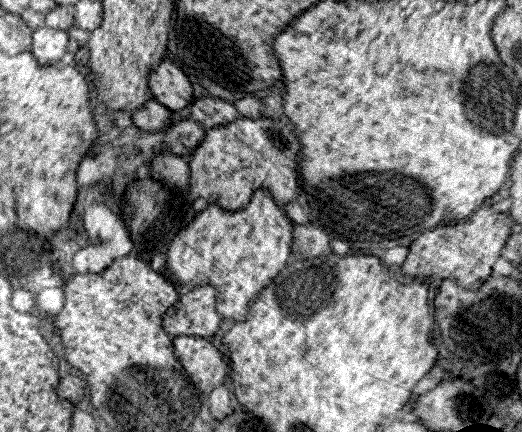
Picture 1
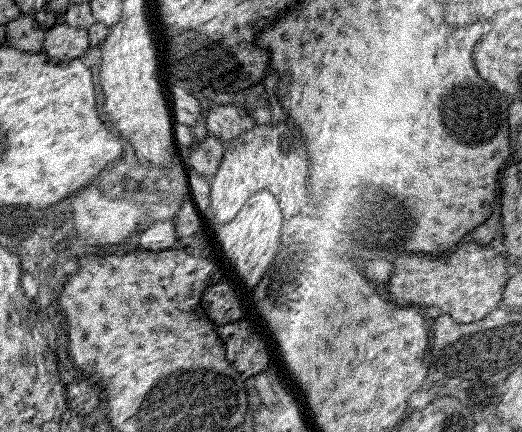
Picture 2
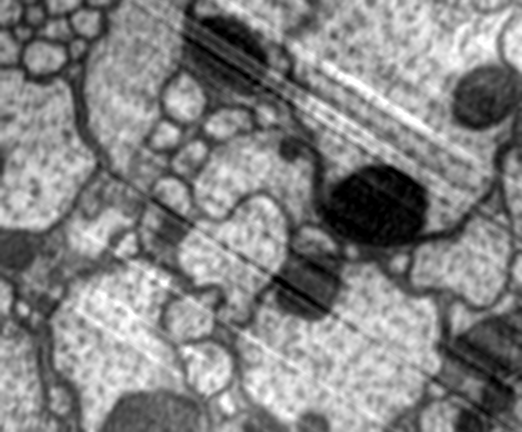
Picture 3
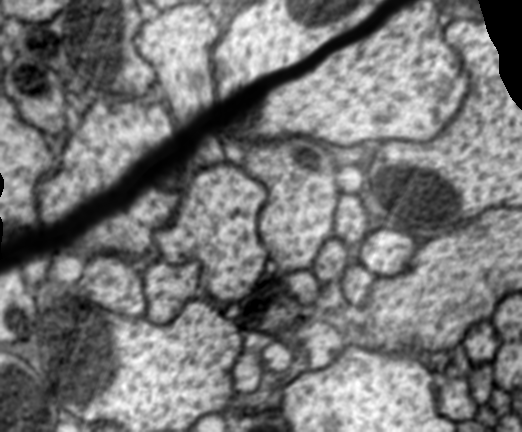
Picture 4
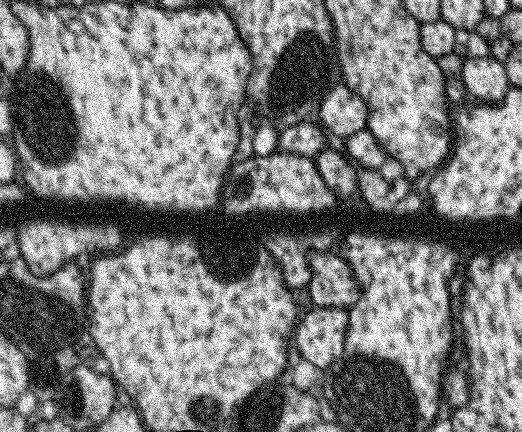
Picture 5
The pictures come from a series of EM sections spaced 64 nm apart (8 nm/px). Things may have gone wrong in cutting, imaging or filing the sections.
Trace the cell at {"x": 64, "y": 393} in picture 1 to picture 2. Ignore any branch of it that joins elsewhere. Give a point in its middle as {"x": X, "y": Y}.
{"x": 81, "y": 395}

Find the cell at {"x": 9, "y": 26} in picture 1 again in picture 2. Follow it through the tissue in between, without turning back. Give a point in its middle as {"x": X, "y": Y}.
{"x": 22, "y": 34}

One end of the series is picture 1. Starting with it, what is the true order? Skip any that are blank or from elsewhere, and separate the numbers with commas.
1, 4, 5, 3, 2

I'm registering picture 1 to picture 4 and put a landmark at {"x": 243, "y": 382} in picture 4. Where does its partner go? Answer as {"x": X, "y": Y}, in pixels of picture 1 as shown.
{"x": 84, "y": 264}

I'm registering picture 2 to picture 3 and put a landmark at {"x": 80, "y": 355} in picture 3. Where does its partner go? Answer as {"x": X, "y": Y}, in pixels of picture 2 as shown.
{"x": 104, "y": 343}

